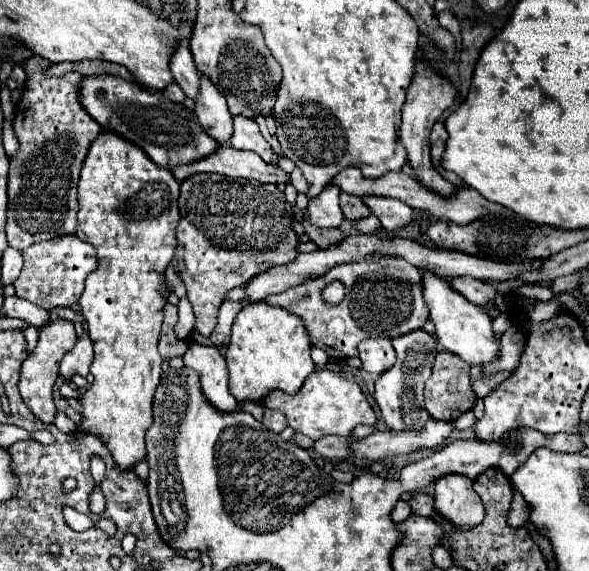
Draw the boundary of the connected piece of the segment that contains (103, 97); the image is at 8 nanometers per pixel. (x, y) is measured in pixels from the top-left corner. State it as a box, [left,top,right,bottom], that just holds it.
[79,76,219,168]

